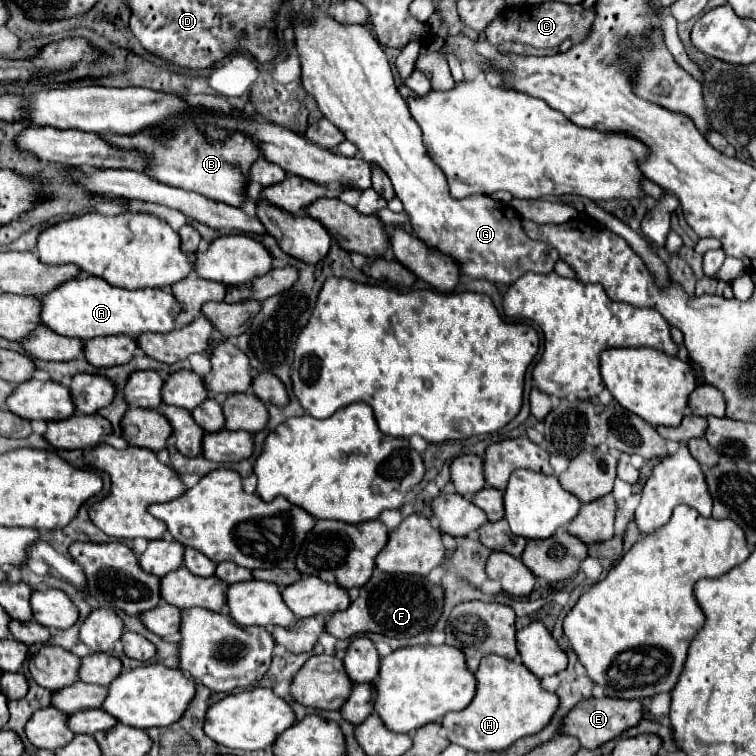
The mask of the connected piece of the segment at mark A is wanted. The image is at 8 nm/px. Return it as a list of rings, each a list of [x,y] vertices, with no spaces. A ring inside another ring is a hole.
[[[80,275],[64,285],[56,287],[52,293],[42,295],[42,323],[54,333],[66,337],[88,337],[100,335],[130,335],[138,337],[140,333],[168,333],[176,327],[176,315],[180,313],[180,303],[172,293],[162,289],[120,289],[108,285],[102,277]]]

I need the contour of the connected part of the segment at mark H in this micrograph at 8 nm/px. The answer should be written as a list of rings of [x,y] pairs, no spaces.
[[[490,655],[490,657],[484,657],[484,661],[480,663],[480,667],[474,675],[478,681],[474,701],[466,709],[456,711],[456,713],[448,713],[442,719],[444,735],[452,743],[458,743],[458,745],[466,747],[468,751],[500,751],[500,749],[508,749],[508,745],[512,745],[520,737],[528,737],[528,735],[542,731],[552,721],[552,717],[556,713],[556,705],[560,701],[556,701],[556,693],[546,691],[542,687],[540,679],[524,663],[516,663],[516,661],[510,661],[504,657]]]

